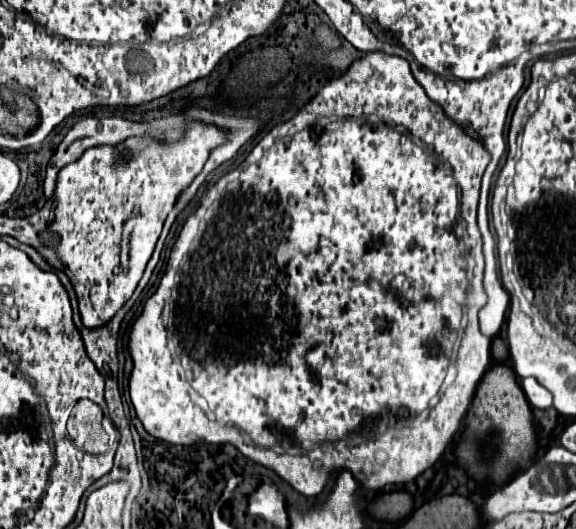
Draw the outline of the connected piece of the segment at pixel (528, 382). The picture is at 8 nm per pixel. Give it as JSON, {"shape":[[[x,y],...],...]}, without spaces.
{"shape":[[[524,378],[522,380],[522,390],[530,402],[532,408],[540,408],[540,410],[546,410],[552,406],[552,394],[540,384],[536,382],[536,378]]]}

